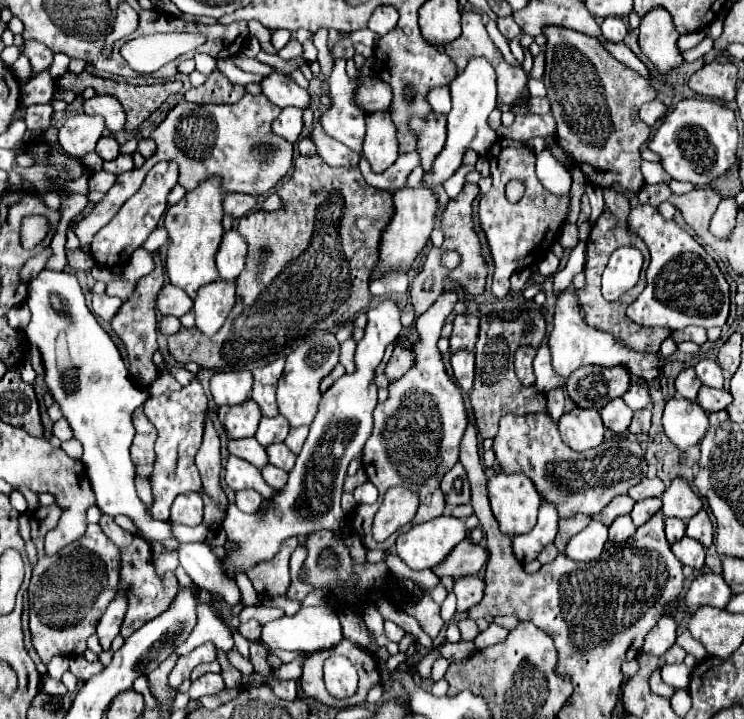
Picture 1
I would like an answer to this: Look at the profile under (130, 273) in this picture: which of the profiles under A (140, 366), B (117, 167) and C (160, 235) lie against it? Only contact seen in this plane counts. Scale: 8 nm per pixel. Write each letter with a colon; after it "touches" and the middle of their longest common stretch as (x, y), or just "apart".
A: touches (149, 271)
B: apart
C: touches (146, 250)

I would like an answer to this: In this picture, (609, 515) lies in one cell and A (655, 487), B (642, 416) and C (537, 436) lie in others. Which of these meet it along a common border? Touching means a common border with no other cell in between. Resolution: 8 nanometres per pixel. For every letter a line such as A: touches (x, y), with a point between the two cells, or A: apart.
A: touches (631, 498)
B: apart
C: touches (607, 504)

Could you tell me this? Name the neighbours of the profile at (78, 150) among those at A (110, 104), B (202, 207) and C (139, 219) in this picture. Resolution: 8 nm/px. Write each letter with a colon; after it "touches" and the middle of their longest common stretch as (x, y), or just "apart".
A: touches (100, 117)
B: apart
C: apart

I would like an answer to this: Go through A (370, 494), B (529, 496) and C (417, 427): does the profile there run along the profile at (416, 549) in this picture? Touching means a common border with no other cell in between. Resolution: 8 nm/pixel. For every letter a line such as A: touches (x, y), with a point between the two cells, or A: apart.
A: apart
B: apart
C: touches (417, 525)

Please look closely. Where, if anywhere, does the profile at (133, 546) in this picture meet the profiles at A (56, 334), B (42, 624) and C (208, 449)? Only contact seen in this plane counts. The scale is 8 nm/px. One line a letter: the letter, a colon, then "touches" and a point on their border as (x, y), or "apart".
A: touches (145, 539)
B: touches (117, 548)
C: apart

